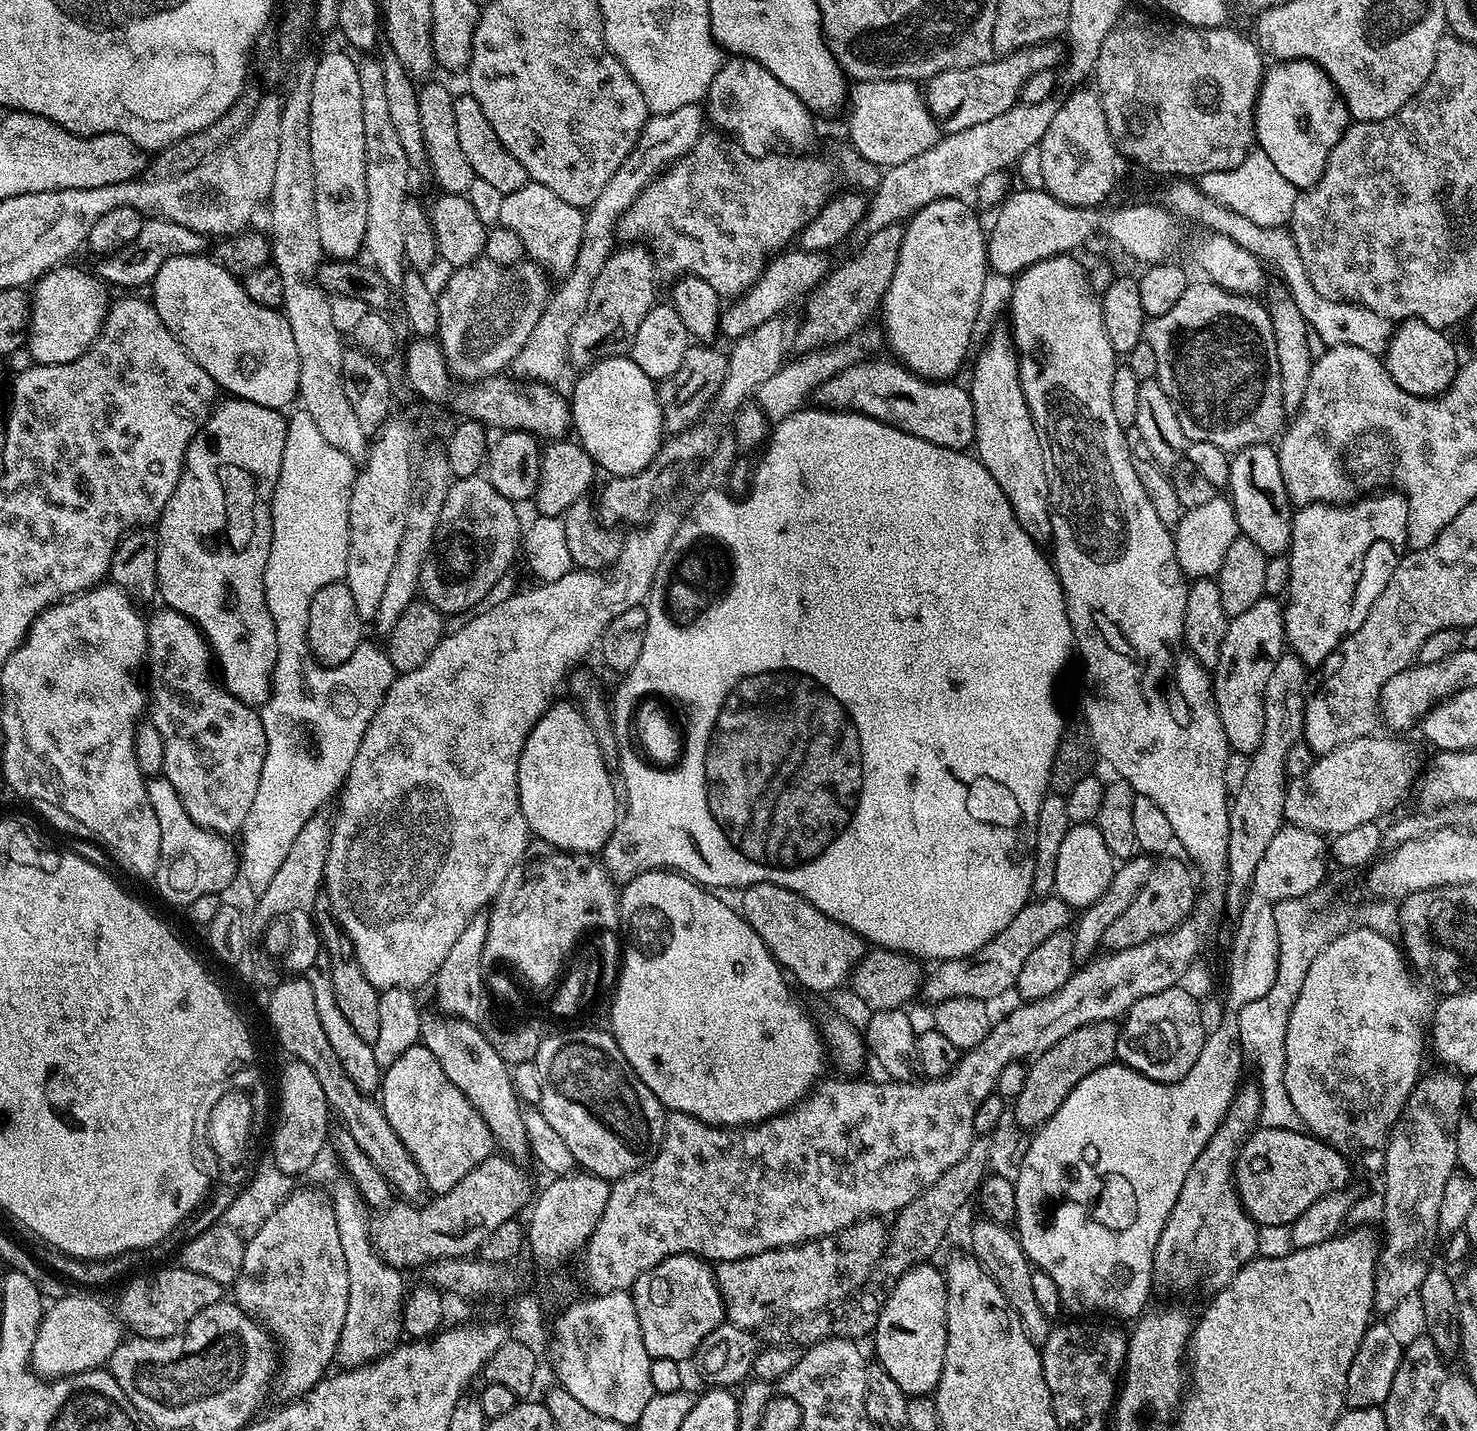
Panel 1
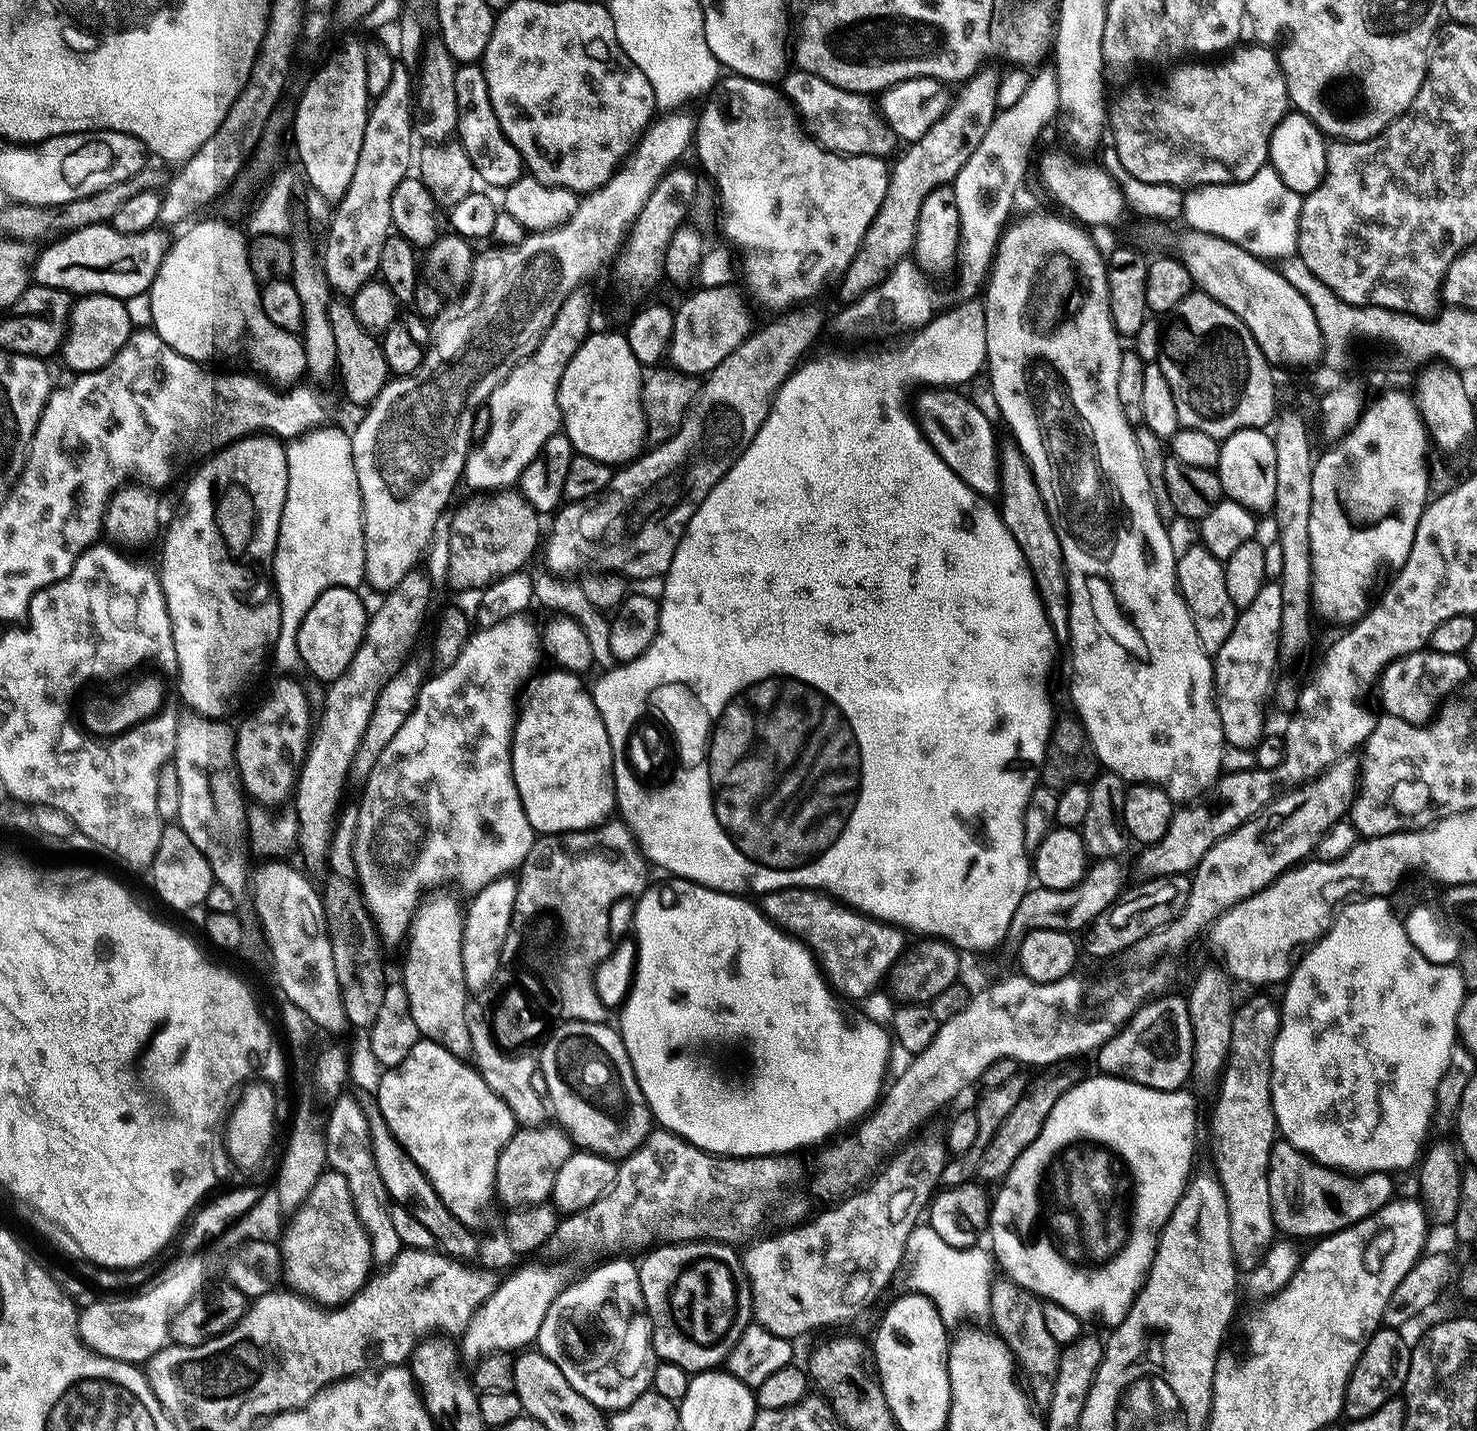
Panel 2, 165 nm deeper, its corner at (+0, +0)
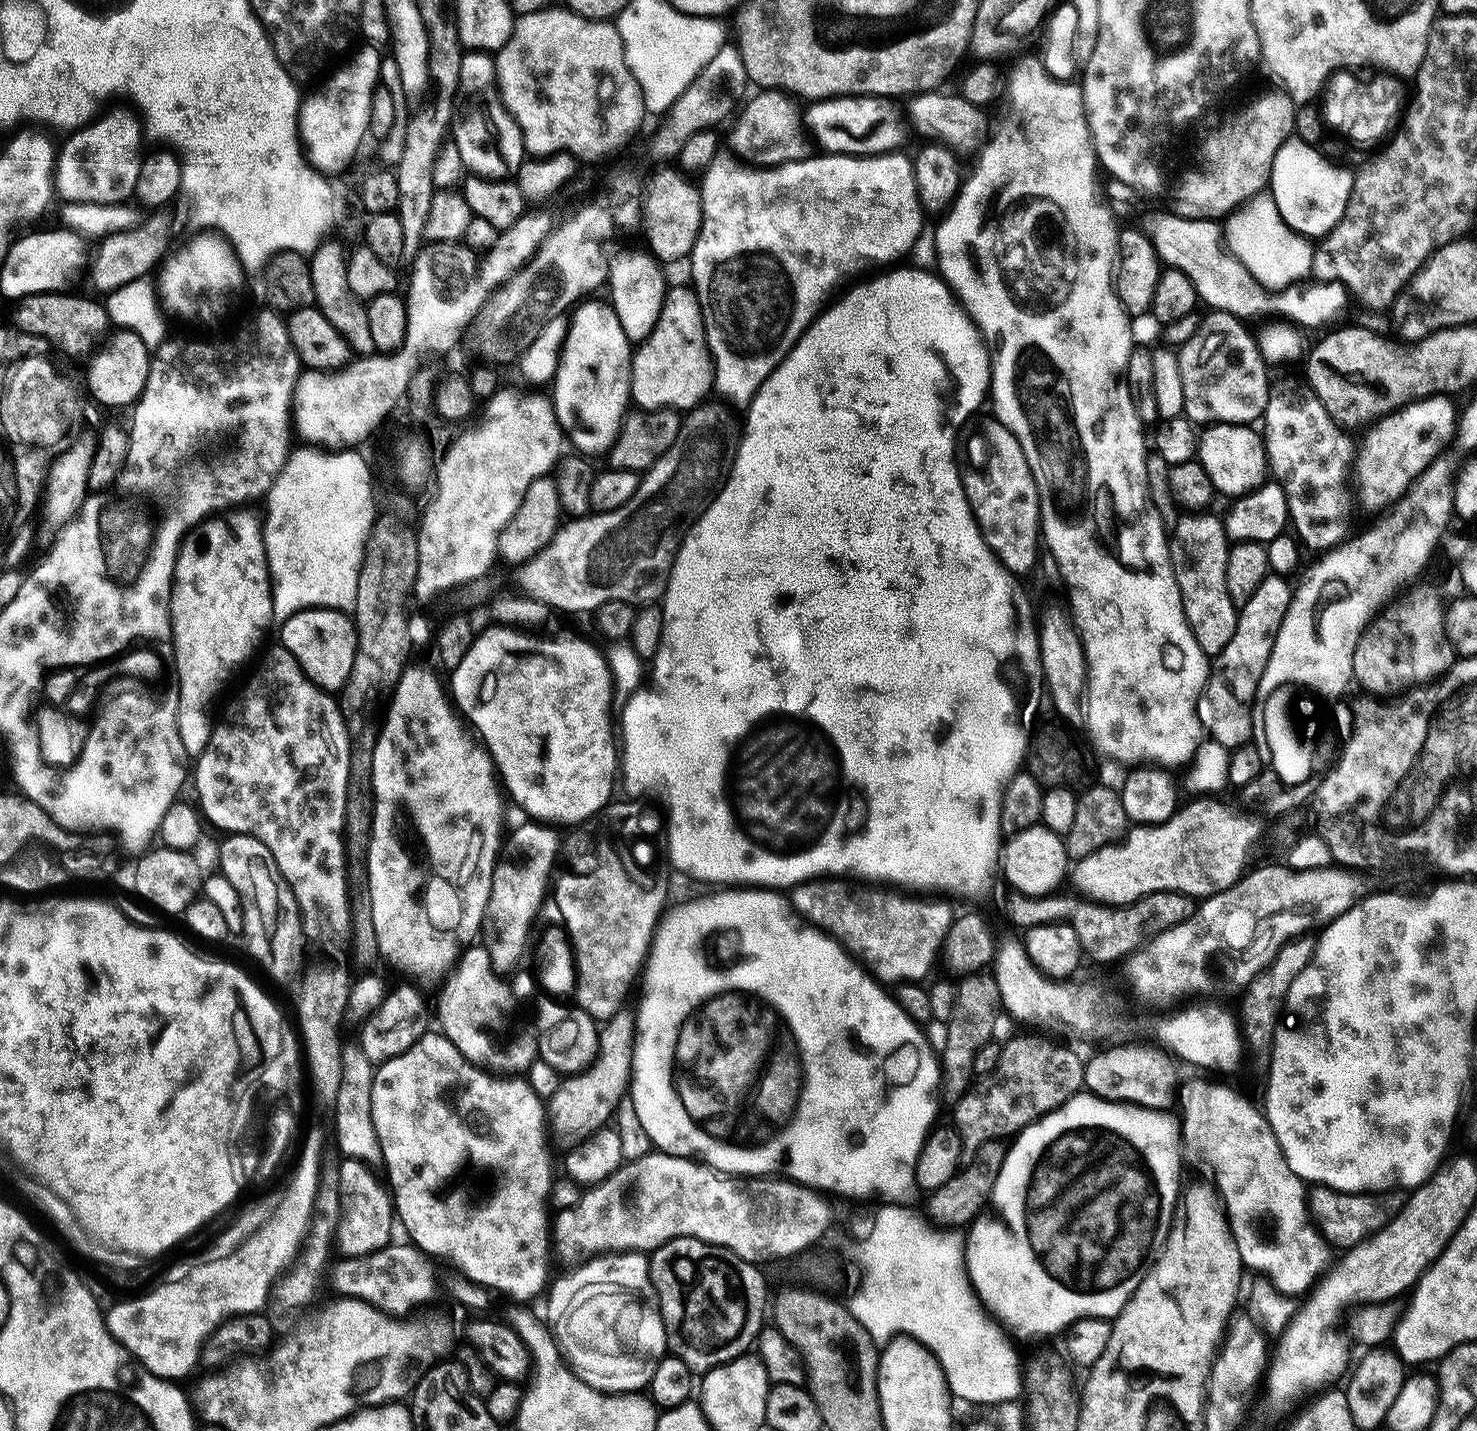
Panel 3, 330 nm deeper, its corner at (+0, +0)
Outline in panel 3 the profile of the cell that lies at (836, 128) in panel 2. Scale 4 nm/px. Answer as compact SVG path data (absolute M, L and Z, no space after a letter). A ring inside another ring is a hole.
M760 90L745 106L732 128L732 148L741 161L752 166L775 166L789 160L803 160L814 152L814 144L806 135L802 112L792 104L784 104L785 93L780 90Z

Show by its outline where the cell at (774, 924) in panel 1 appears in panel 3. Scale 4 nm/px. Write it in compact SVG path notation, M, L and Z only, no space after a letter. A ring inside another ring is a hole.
M844 878L803 880L801 884L792 885L790 899L793 910L799 916L803 916L808 923L839 942L848 951L848 955L855 956L867 971L888 986L920 982L925 979L923 976L931 970L932 963L935 960L937 963L944 939L954 919L954 911L952 912L950 905L940 901L943 899L921 898L916 894L905 894L900 890L885 890L880 886L869 886L864 882L849 882Z

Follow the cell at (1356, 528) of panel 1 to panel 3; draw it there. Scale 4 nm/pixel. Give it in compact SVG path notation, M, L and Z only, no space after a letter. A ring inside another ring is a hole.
M1435 396L1405 404L1403 408L1389 410L1375 422L1369 423L1366 428L1368 433L1365 434L1361 444L1359 441L1354 455L1356 492L1360 495L1361 506L1376 512L1379 508L1387 509L1403 496L1407 496L1412 483L1431 466L1433 460L1437 459L1432 452L1437 456L1444 452L1444 449L1440 447L1440 436L1448 436L1448 428L1458 428L1457 405L1454 404L1448 408L1448 404L1444 404L1444 399L1438 400Z

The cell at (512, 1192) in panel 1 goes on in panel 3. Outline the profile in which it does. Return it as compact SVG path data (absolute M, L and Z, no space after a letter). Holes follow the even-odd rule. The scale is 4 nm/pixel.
M621 1010L615 1012L609 1020L603 1021L599 1025L600 1033L600 1051L592 1067L585 1069L583 1072L569 1075L561 1079L558 1090L546 1102L546 1124L560 1140L572 1140L568 1142L579 1142L592 1136L595 1132L605 1127L608 1120L616 1112L616 1107L620 1104L620 1099L625 1099L626 1093L630 1088L632 1079L632 1046L636 1043L636 1017L631 1011Z

